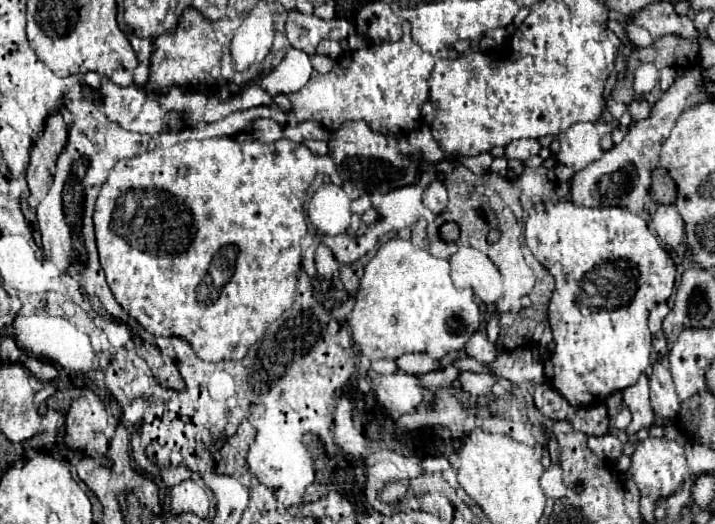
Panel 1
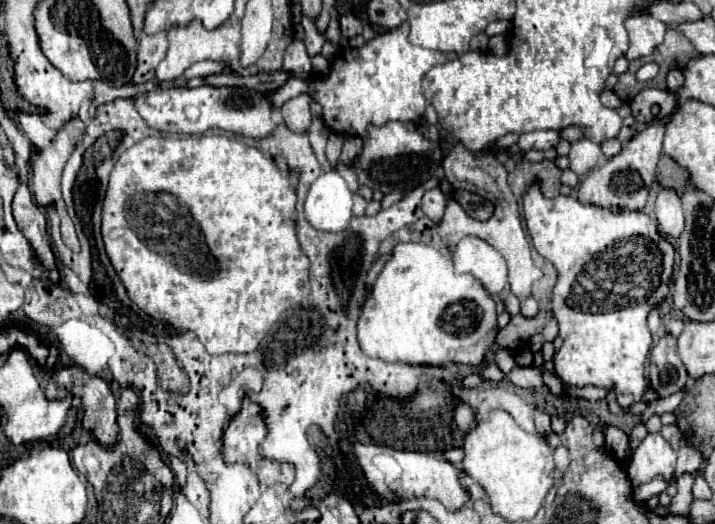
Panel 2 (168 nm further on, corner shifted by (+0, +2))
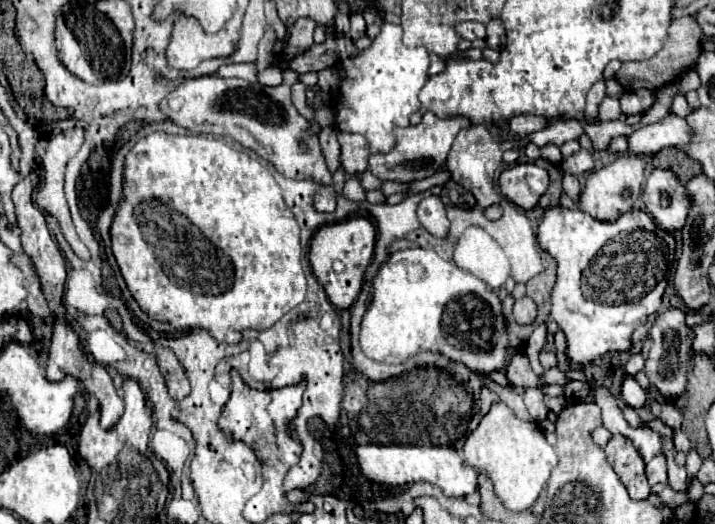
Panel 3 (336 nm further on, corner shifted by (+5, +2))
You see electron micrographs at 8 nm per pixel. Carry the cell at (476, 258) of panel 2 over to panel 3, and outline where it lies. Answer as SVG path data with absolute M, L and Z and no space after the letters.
M468 227L454 249L454 263L470 271L492 289L504 285L510 275L510 263L502 247L480 227Z

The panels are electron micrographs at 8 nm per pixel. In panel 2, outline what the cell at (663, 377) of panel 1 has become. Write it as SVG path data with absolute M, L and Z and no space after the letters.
M665 335L659 343L651 349L651 387L659 397L667 397L687 385L687 371L677 357L675 351L675 337Z

